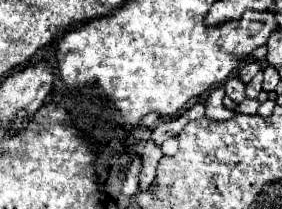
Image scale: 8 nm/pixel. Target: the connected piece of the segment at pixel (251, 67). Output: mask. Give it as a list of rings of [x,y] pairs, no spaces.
[[[246,61],[240,71],[238,71],[238,77],[244,77],[244,83],[248,83],[258,71],[262,71],[262,63],[260,61]]]

